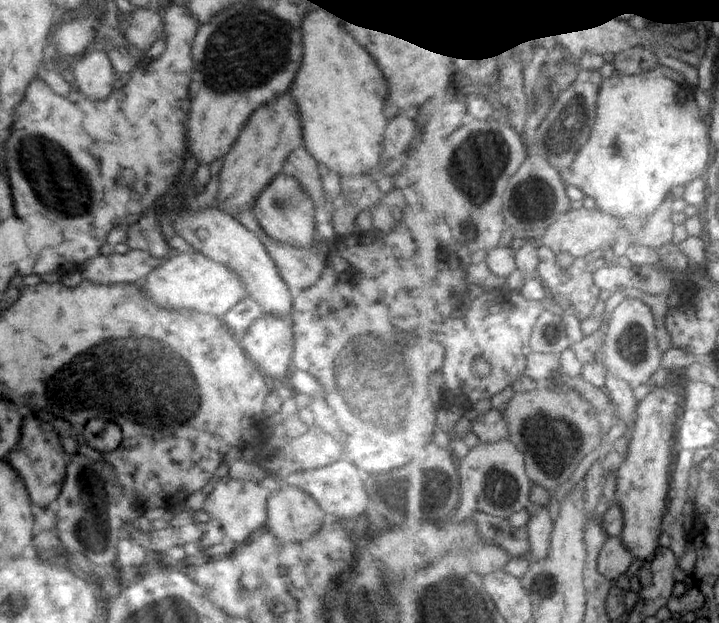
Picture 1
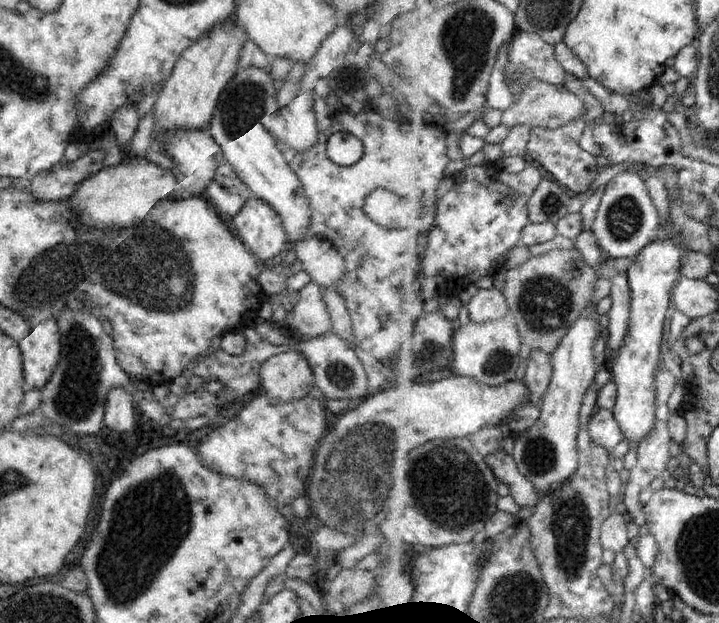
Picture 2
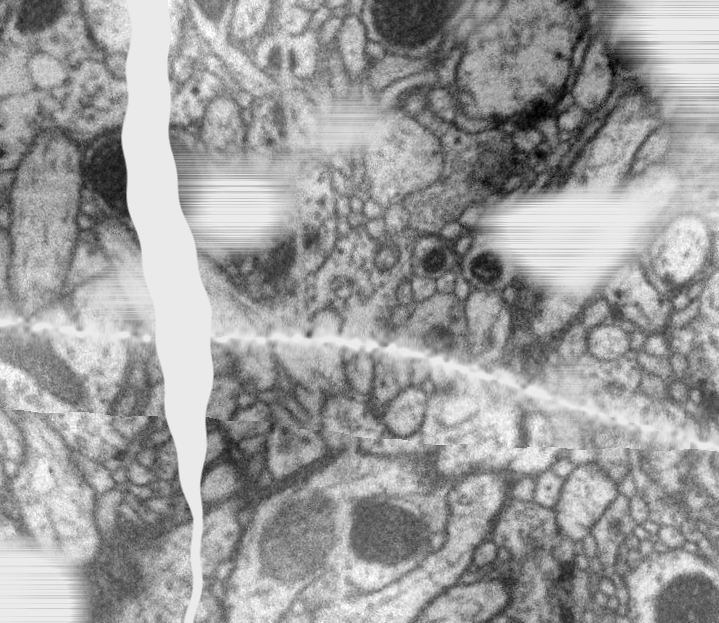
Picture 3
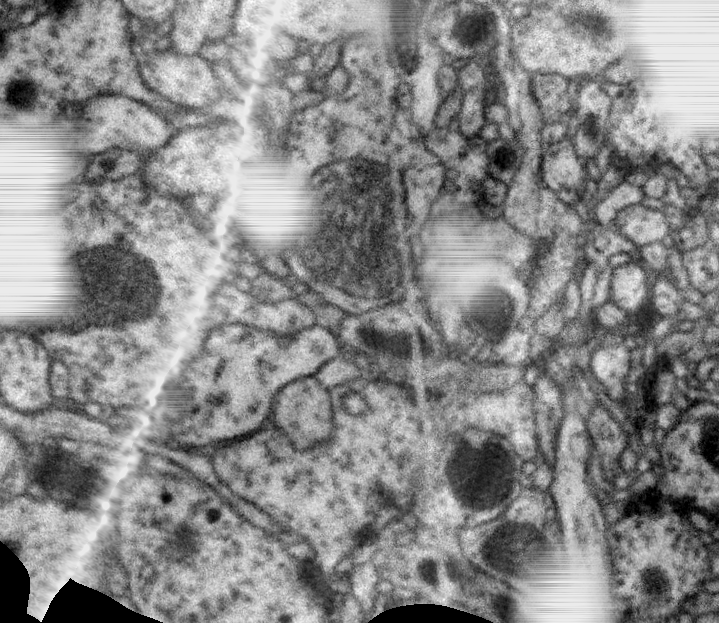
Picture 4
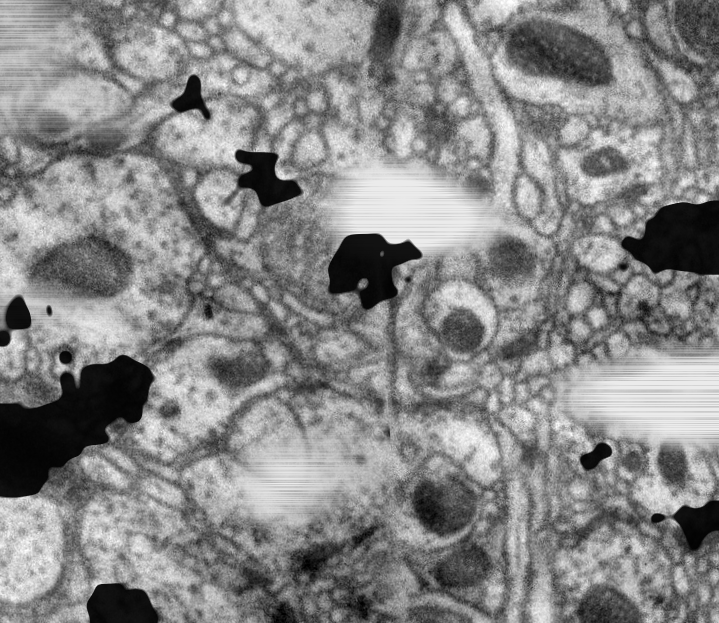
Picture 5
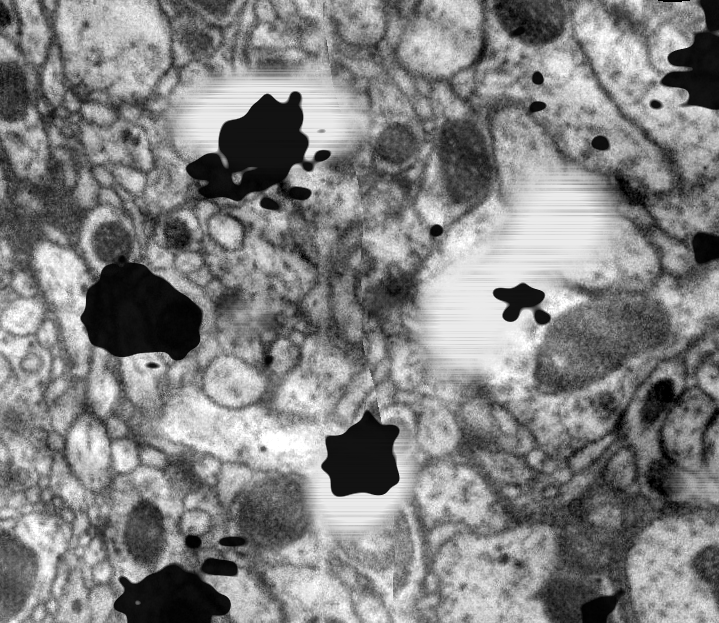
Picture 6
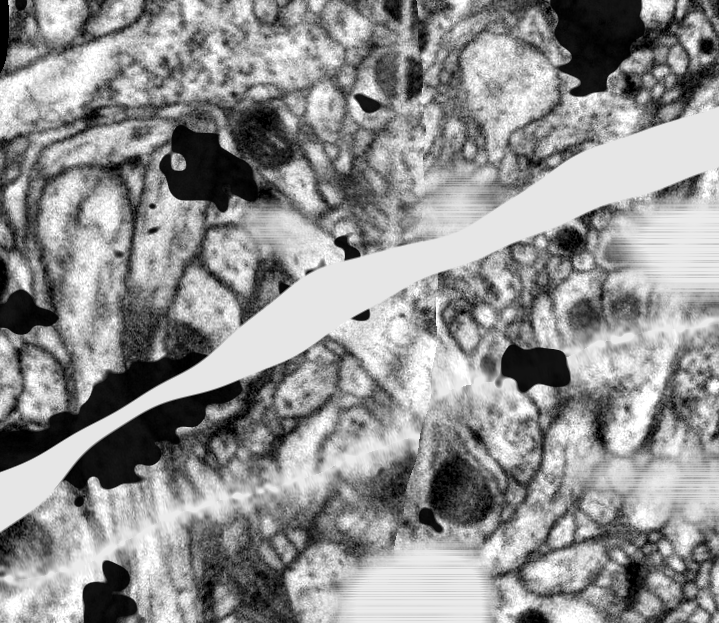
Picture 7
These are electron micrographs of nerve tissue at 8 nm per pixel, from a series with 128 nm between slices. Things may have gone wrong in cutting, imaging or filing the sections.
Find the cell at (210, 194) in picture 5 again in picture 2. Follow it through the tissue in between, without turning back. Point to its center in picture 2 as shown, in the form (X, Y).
(258, 224)

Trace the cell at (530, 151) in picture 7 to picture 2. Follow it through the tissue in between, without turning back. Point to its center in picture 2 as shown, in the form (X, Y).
(560, 151)

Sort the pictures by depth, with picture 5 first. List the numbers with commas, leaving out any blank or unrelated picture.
5, 4, 1, 2, 6, 3, 7

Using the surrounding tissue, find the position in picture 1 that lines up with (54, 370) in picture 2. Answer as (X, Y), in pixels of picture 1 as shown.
(63, 496)

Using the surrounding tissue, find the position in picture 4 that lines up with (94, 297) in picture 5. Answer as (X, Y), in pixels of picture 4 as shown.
(112, 310)

